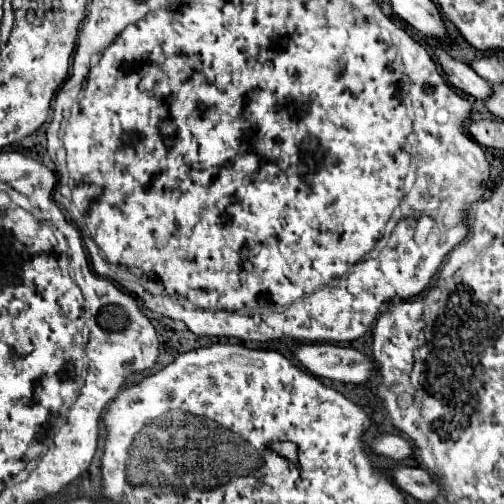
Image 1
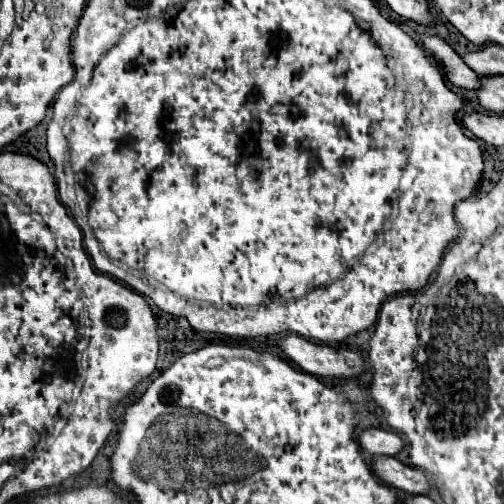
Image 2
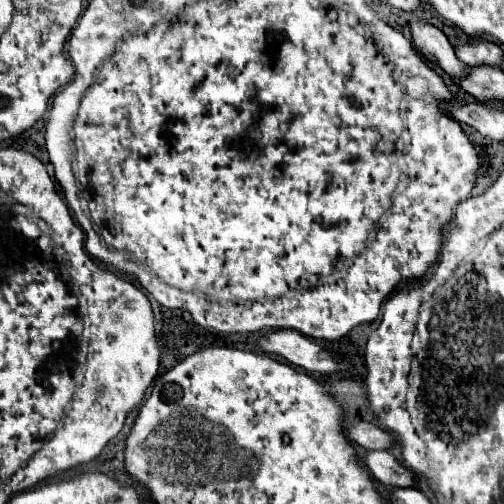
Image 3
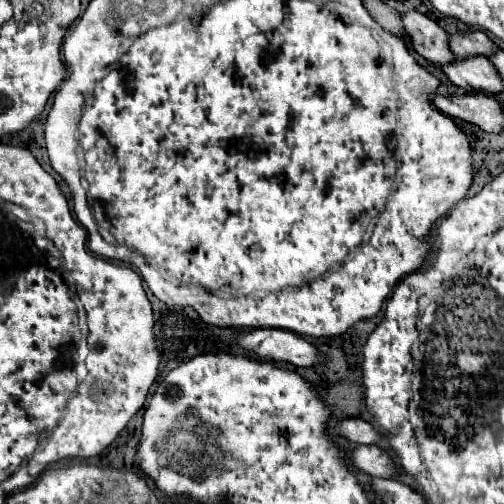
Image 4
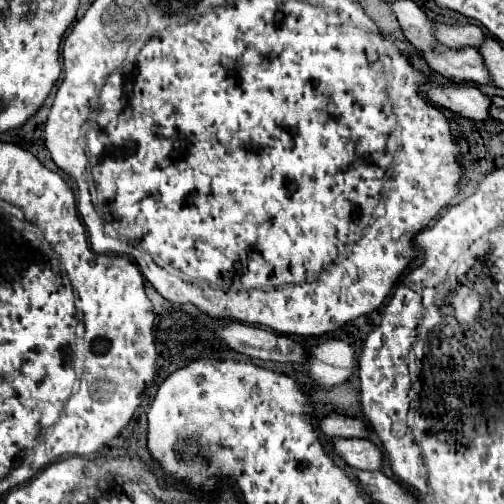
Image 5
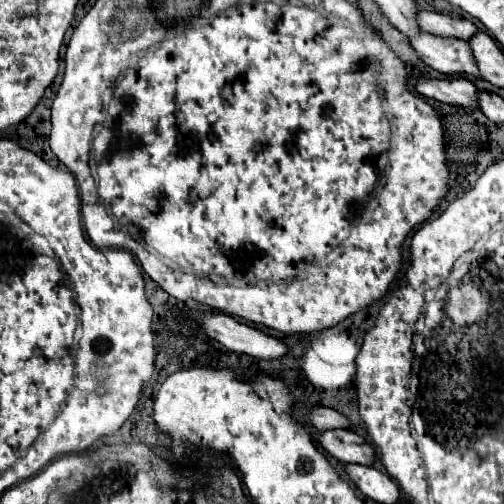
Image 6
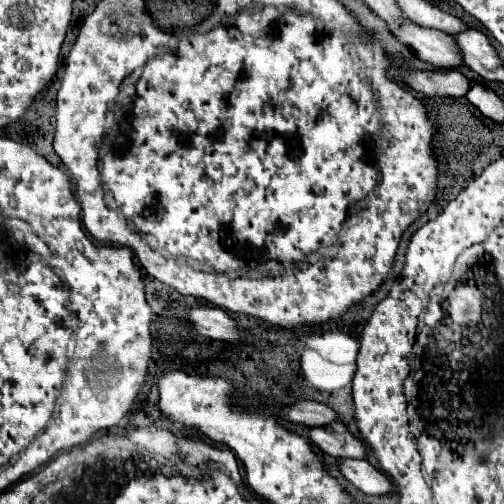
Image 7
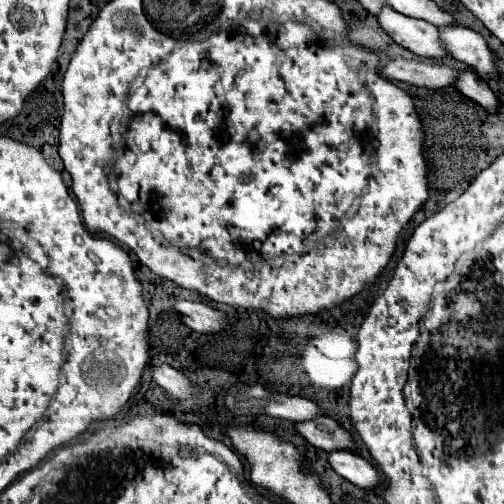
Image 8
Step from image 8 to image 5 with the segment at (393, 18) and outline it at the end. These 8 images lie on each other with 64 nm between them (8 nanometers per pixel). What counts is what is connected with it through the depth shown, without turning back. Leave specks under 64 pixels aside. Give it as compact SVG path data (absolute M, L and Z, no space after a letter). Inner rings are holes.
M440 46L440 50L436 52L426 52L424 58L432 70L452 80L454 84L492 84L490 72L486 70L480 52L474 48L446 50L444 46Z

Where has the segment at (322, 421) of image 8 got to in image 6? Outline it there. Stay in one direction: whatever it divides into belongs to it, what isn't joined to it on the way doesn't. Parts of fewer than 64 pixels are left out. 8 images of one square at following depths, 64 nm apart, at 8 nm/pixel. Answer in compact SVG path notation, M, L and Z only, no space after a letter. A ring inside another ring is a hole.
M328 430L320 434L320 444L326 452L344 464L372 466L376 462L374 446L356 432L350 430Z

